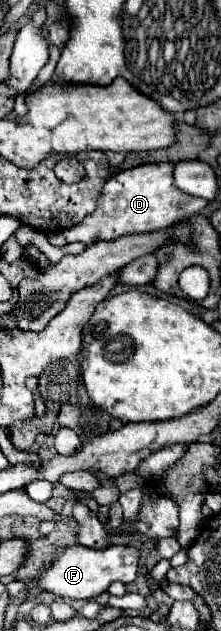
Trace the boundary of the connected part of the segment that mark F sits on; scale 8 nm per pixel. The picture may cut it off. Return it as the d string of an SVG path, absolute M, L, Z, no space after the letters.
M71 544L69 548L61 548L57 560L43 572L37 580L41 588L53 592L59 598L71 600L91 600L99 594L107 592L111 582L131 584L137 576L139 568L139 550L133 546L109 546L105 550L89 550L79 544Z

